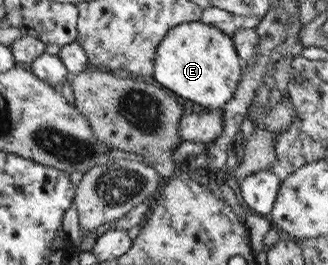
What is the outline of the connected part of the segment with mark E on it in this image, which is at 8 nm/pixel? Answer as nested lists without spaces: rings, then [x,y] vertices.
[[[201,20],[175,24],[155,49],[150,79],[155,85],[206,109],[222,108],[233,96],[241,77],[241,60],[231,37],[221,32],[219,26],[209,26]]]

